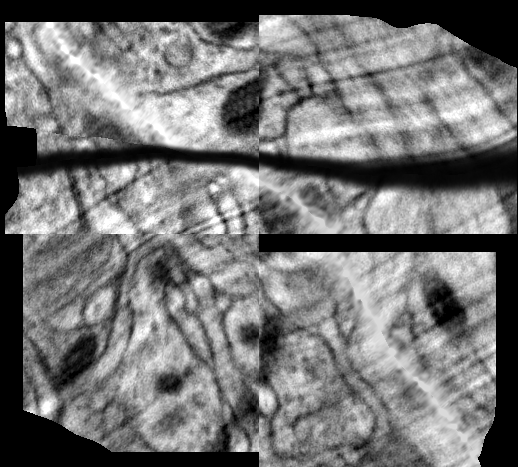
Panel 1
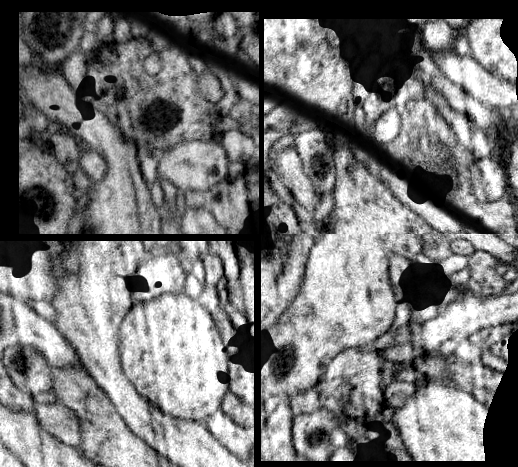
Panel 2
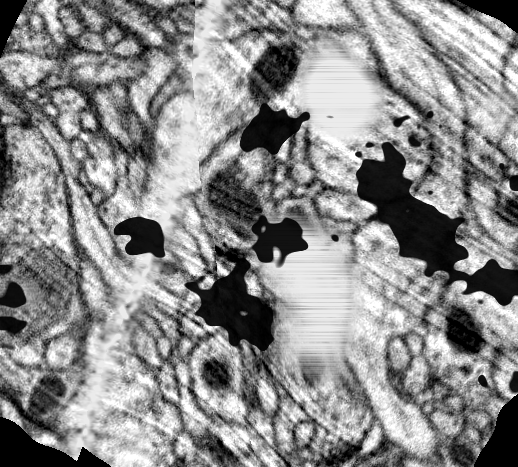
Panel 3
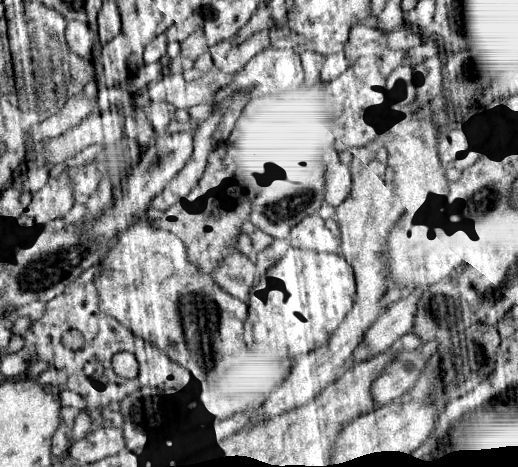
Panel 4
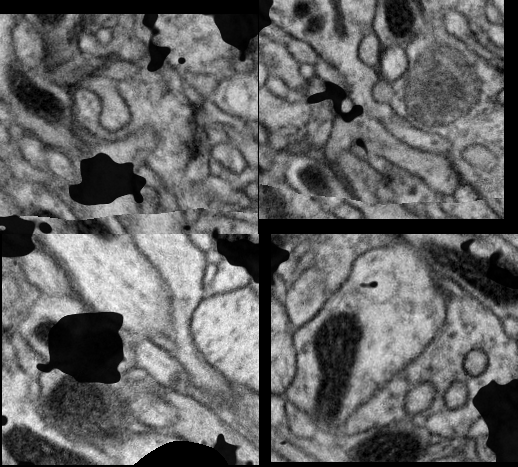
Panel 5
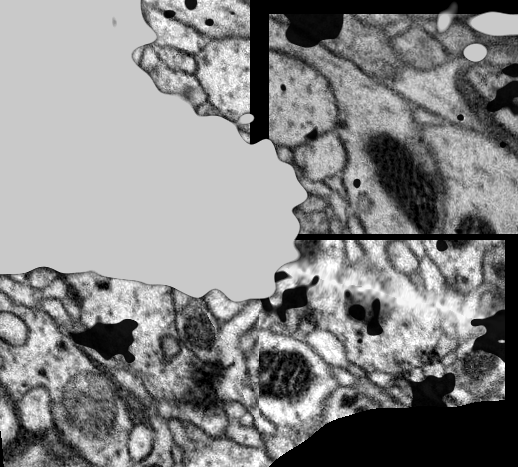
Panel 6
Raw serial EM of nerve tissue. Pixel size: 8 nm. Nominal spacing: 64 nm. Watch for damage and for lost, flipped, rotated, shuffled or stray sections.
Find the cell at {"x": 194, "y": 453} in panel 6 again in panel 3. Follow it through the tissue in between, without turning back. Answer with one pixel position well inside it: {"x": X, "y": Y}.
{"x": 137, "y": 431}

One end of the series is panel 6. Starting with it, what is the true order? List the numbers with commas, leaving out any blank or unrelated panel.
6, 2, 3, 1, 4, 5

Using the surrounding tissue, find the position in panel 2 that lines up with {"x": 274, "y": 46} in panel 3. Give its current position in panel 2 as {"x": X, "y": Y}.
{"x": 291, "y": 377}

